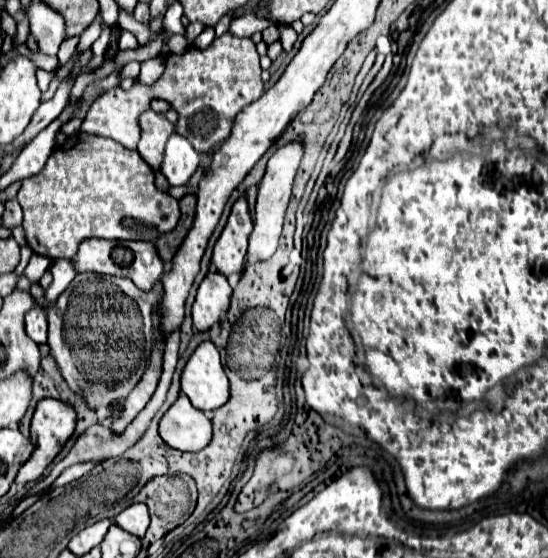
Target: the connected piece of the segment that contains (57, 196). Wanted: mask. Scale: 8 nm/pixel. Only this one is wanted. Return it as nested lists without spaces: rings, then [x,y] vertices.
[[[82,131],[68,137],[66,143],[50,155],[40,173],[22,181],[16,199],[24,211],[22,225],[26,231],[28,247],[36,255],[44,255],[50,259],[76,257],[80,241],[88,237],[102,237],[110,241],[156,241],[160,235],[170,233],[180,219],[178,201],[168,193],[156,189],[154,171],[138,155],[138,151],[126,149],[114,139],[88,135]]]

